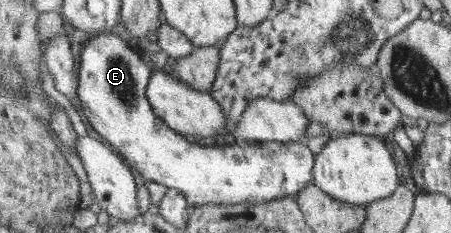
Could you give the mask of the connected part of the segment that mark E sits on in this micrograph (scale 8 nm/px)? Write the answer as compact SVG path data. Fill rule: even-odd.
M112 32L96 34L81 49L78 95L82 101L83 113L94 131L118 149L125 161L135 167L147 181L177 189L186 196L187 202L193 207L224 203L254 205L280 197L297 197L298 193L313 181L316 157L305 140L288 143L219 141L210 147L204 142L190 143L184 134L170 128L156 115L146 94L155 69L147 58L140 57L134 50L133 43L126 43L120 35Z

